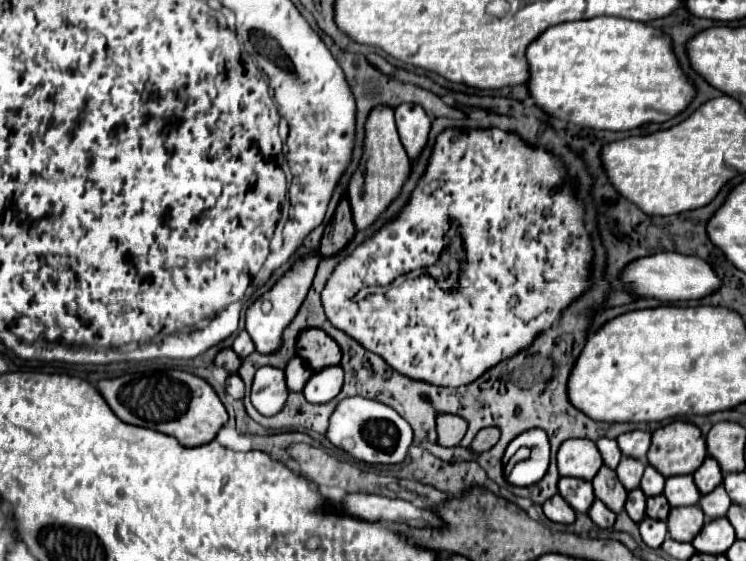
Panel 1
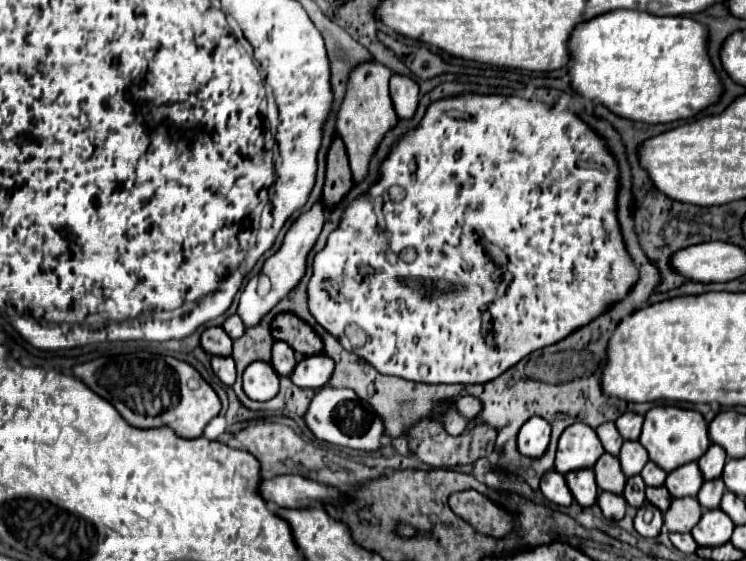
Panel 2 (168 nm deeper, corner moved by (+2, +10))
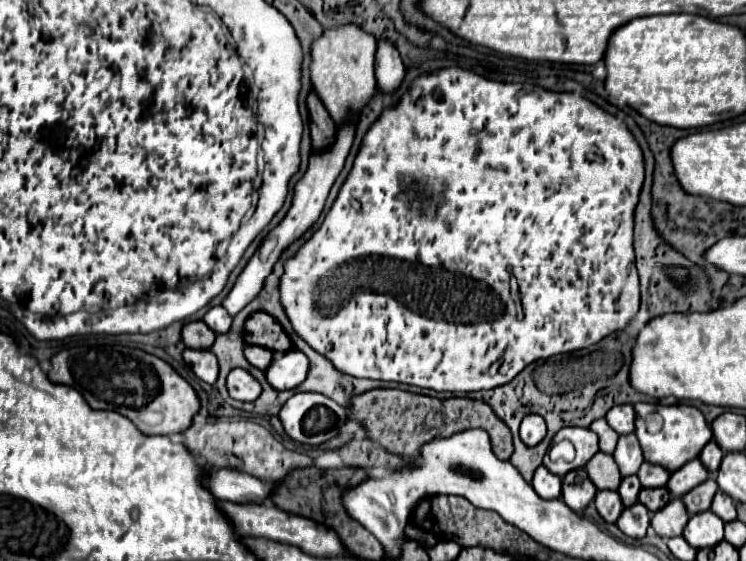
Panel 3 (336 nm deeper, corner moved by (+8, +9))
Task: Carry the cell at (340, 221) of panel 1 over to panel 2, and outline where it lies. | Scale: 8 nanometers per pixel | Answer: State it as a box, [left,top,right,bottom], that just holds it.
[324,134,354,210]

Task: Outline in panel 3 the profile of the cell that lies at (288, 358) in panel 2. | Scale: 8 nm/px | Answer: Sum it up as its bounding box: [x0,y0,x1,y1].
[244,345,274,371]

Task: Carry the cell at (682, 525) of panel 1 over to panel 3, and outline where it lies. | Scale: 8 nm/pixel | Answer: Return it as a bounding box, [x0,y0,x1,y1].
[652,499,690,537]

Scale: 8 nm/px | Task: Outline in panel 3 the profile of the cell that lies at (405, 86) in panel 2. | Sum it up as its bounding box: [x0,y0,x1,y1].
[376,41,406,93]

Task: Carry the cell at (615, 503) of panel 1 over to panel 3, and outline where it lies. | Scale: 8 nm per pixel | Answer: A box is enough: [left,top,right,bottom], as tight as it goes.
[586,451,622,491]

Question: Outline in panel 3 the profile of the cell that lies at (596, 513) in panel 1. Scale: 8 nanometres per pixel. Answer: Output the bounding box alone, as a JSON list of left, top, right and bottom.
[594,491,624,523]

